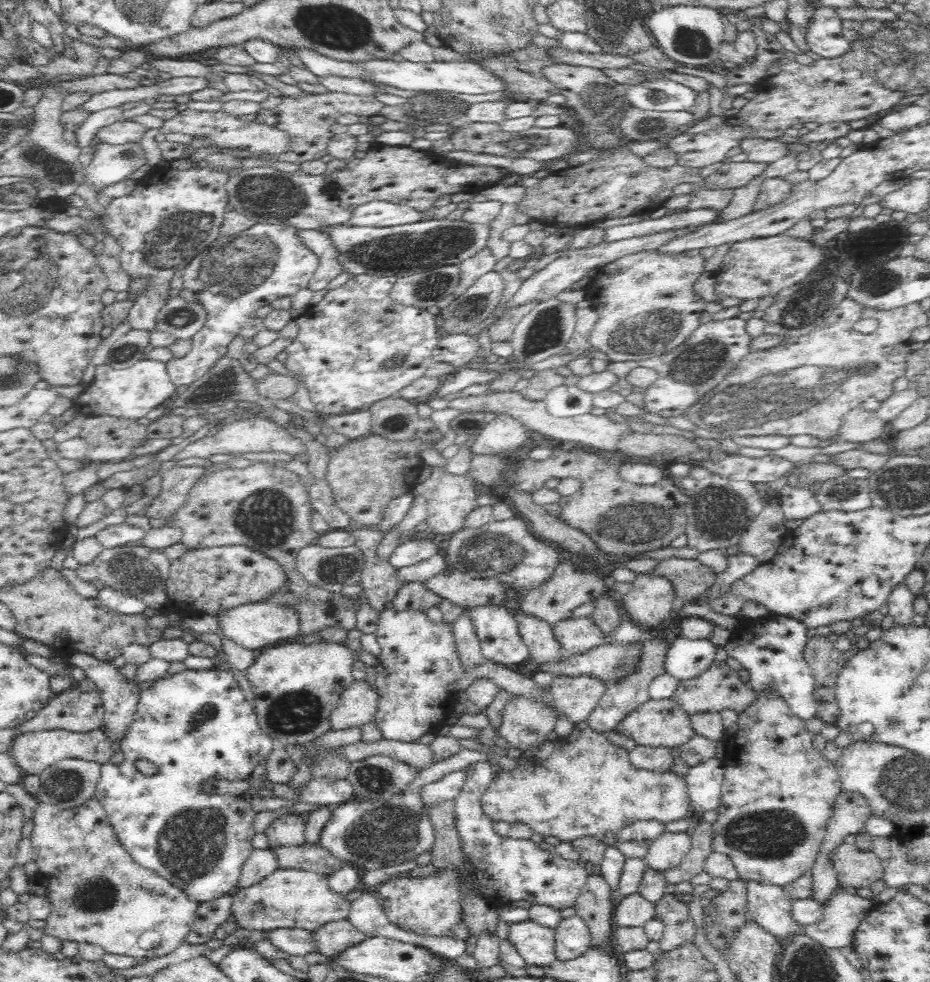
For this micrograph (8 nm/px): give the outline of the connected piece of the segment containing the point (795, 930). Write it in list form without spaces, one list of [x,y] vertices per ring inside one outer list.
[[[745,881],[745,887],[747,918],[751,918],[783,942],[802,935],[804,926],[792,920],[791,898],[783,891],[783,887],[763,885],[754,881]]]

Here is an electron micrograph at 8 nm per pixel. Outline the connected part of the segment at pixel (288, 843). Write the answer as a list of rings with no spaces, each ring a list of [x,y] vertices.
[[[284,815],[284,818],[268,826],[265,835],[270,850],[280,847],[304,846],[305,818],[298,818],[298,815]]]

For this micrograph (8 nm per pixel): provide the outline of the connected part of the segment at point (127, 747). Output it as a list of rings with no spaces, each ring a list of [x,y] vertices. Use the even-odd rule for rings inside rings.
[[[218,668],[186,670],[175,674],[166,674],[165,679],[159,678],[152,686],[146,690],[141,690],[139,701],[137,702],[137,712],[134,719],[129,724],[128,730],[124,733],[120,749],[124,755],[124,762],[118,766],[106,763],[101,766],[101,778],[99,779],[95,790],[95,798],[101,802],[102,807],[109,815],[110,824],[113,825],[117,839],[125,846],[126,852],[142,868],[149,869],[157,873],[158,876],[168,880],[172,885],[177,885],[179,889],[185,892],[185,895],[192,901],[204,903],[214,900],[220,896],[226,895],[232,888],[237,886],[239,876],[241,875],[242,866],[255,850],[252,847],[252,838],[254,838],[254,829],[252,822],[256,813],[251,809],[249,802],[242,796],[232,796],[232,794],[205,794],[202,791],[206,781],[210,779],[228,780],[228,782],[240,781],[246,779],[254,772],[256,766],[265,760],[266,756],[274,748],[274,741],[268,739],[258,725],[258,718],[255,714],[255,706],[246,699],[244,692],[240,689],[238,681],[234,679],[231,671],[222,671]],[[140,759],[146,759],[158,766],[158,773],[153,776],[144,776],[137,771],[135,762]]]

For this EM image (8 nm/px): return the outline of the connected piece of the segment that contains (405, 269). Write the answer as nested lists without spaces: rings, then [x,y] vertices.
[[[464,219],[422,220],[392,227],[356,227],[336,224],[318,232],[326,234],[338,252],[343,272],[404,277],[414,270],[460,265],[487,247],[489,225],[471,223]]]

